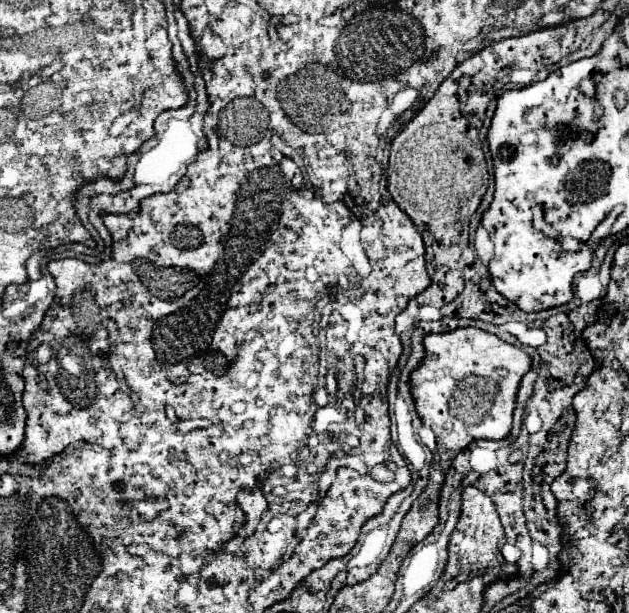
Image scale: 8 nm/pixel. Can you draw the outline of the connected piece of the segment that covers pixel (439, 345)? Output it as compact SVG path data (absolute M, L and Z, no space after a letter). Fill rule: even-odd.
M463 327L439 335L431 333L425 337L425 349L427 357L423 359L423 365L415 369L415 373L411 373L411 393L415 397L421 421L449 423L455 419L455 457L471 441L505 439L513 425L519 381L531 369L531 357L521 347L505 343L493 333L481 331L477 327ZM463 377L487 377L487 381L495 381L495 385L499 385L499 393L495 393L495 401L491 401L491 413L487 413L487 417L483 417L479 425L463 425L463 421L459 421L459 417L451 413L451 405L455 405L455 389L459 389Z

